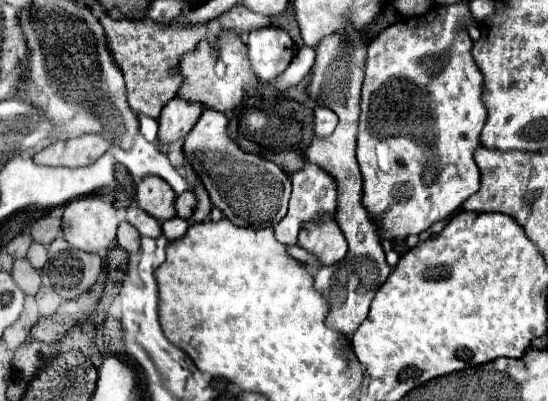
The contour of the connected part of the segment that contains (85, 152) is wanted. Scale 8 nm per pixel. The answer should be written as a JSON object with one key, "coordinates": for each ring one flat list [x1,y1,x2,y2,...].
{"coordinates":[[77,136,71,140,59,140,43,150,33,154,33,162,39,166,67,166,79,168,93,164,105,150,111,148,111,142,103,140,101,136]]}

